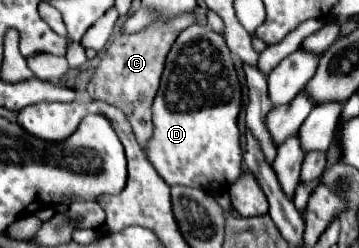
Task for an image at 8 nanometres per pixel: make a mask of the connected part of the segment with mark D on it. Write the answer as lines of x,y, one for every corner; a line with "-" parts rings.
194,24
186,28
174,42
166,60
162,84
152,106
154,134
146,144
146,158
152,162
152,166
162,176
162,180
166,180
168,186
190,186
210,190
210,184
218,182
226,190
242,174
242,146
238,130
240,108
242,86
226,40
208,26

